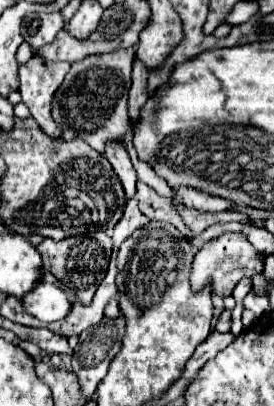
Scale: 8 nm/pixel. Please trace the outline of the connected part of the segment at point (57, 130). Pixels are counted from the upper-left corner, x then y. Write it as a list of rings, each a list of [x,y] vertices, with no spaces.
[[[33,56],[27,64],[19,66],[19,92],[23,104],[31,110],[31,116],[39,122],[41,130],[51,138],[63,138],[63,128],[51,118],[51,102],[69,72],[69,66],[69,62],[53,64],[41,56]]]

